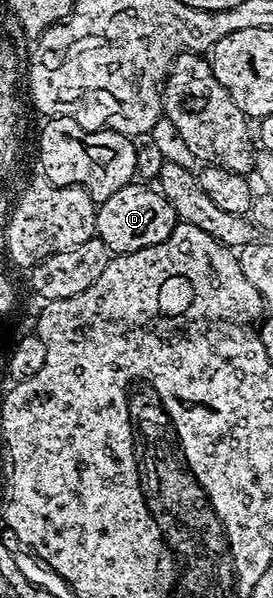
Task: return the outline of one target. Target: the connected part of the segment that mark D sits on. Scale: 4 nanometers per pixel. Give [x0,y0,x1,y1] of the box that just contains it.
[95,181,177,255]

